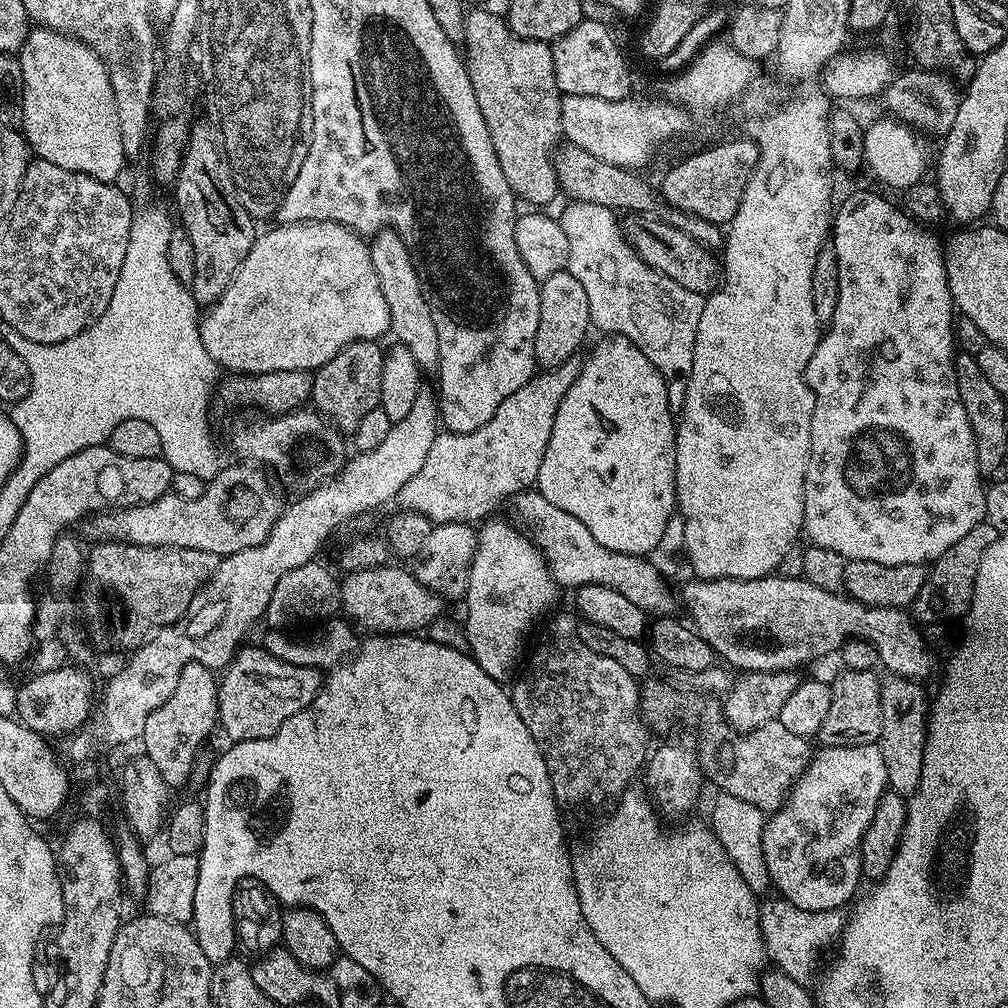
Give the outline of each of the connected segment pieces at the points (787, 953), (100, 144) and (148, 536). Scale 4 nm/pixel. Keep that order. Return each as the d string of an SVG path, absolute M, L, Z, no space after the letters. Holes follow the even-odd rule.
M783 898L775 899L763 901L760 904L759 926L762 930L767 959L771 963L773 960L776 963L773 965L779 971L794 978L798 983L807 985L817 971L816 963L820 960L820 951L828 947L831 949L839 941L846 923L845 917L839 909L808 911L794 906L793 903ZM812 971L814 971L813 976Z
M39 26L33 27L28 33L28 41L25 42L22 51L18 56L22 66L22 78L24 79L22 91L24 93L24 123L22 125L22 135L31 151L39 159L46 162L54 162L54 166L62 166L62 170L74 170L86 174L95 180L101 180L106 184L119 181L120 171L126 165L126 157L122 150L122 130L118 128L118 106L114 106L114 90L110 86L108 71L103 62L88 49L81 40L74 40L71 37L65 37L60 33L53 33L48 28Z
M221 467L214 479L207 481L202 498L187 500L169 494L142 506L93 515L83 525L84 532L96 542L115 540L147 548L202 550L221 558L238 550L250 550L268 540L270 530L282 515L282 503L275 490L262 473L255 472L260 470L252 468Z

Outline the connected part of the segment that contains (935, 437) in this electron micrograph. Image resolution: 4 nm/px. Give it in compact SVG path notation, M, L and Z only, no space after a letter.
M856 192L845 198L835 209L830 229L830 244L836 249L838 266L838 306L834 306L834 318L826 325L818 346L804 371L804 379L816 395L814 414L810 422L810 458L804 479L804 527L812 544L826 550L834 550L845 561L865 560L879 564L922 564L934 562L958 538L962 538L974 526L985 523L986 480L978 466L974 450L974 434L962 406L956 381L956 357L954 355L954 305L946 278L942 240L931 236L927 227L913 221L907 212L896 208L884 196L876 192Z

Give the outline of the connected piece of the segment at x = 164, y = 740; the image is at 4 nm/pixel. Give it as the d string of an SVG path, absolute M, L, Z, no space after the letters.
M188 664L178 674L178 686L146 718L146 730L142 737L143 755L154 762L158 774L162 774L162 782L168 784L169 789L176 790L192 778L194 767L198 762L196 755L200 747L208 740L212 731L217 731L219 721L219 686L218 676L215 671L201 664Z

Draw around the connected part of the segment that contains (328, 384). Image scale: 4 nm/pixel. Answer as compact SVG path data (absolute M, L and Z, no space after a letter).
M359 340L315 369L311 403L315 411L331 421L341 433L354 433L366 414L380 408L380 379L385 354L380 346L375 340Z

